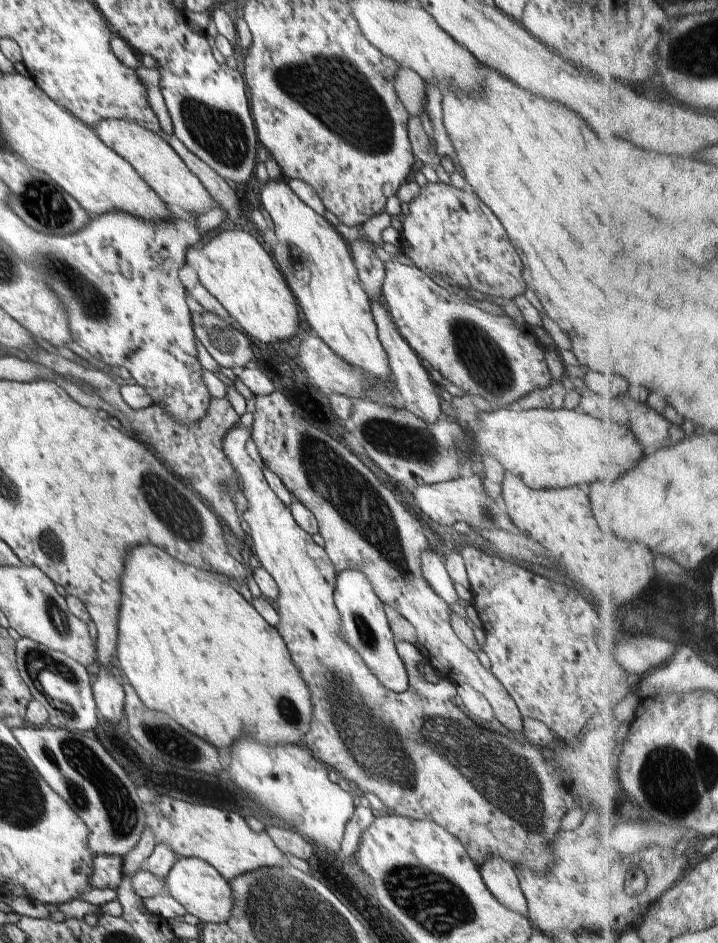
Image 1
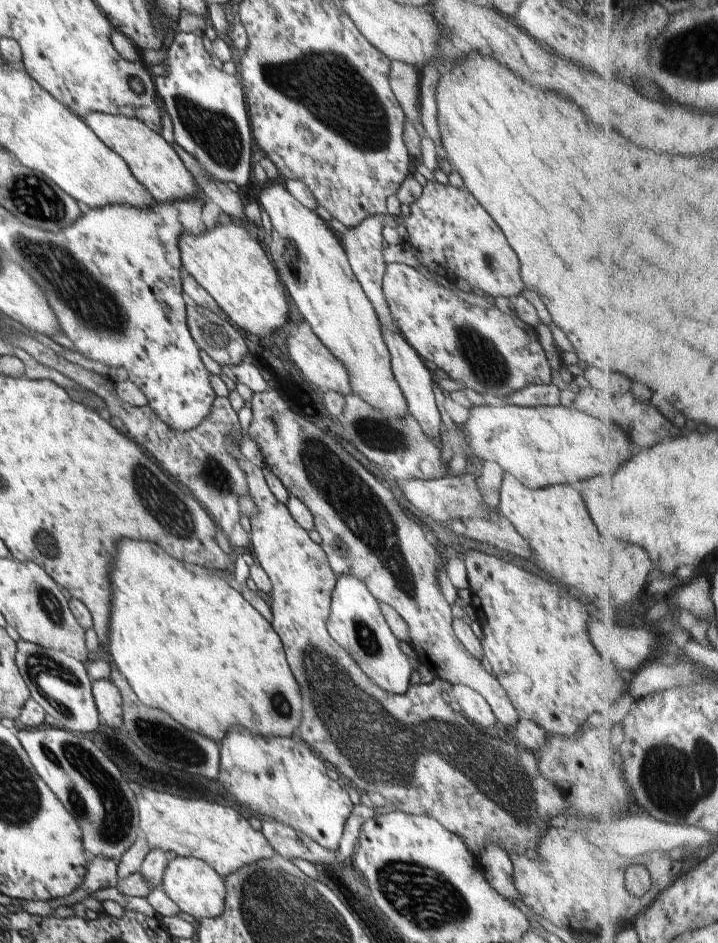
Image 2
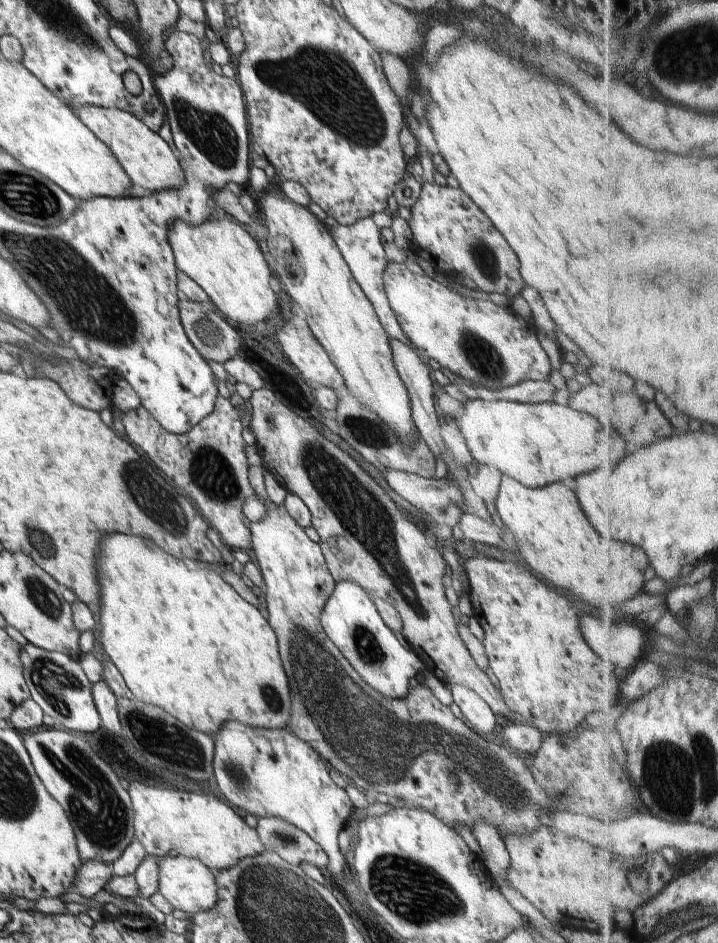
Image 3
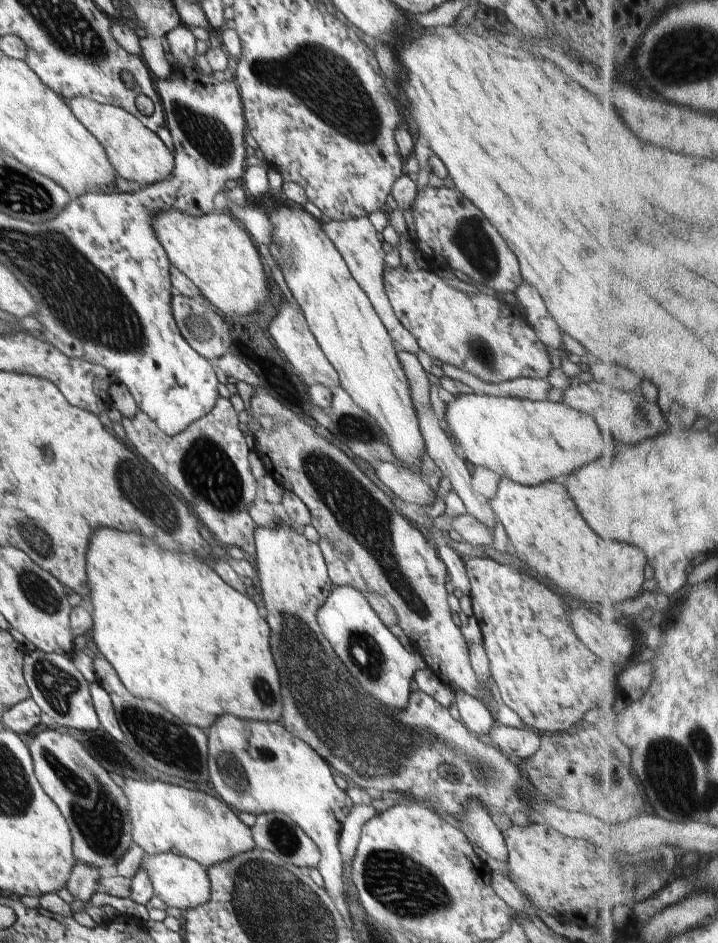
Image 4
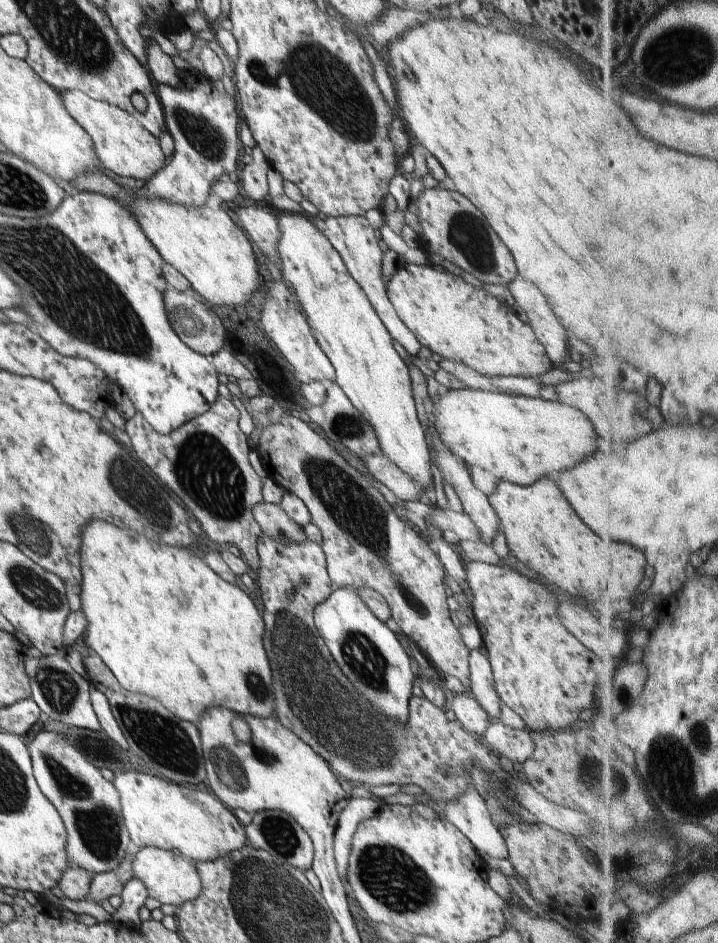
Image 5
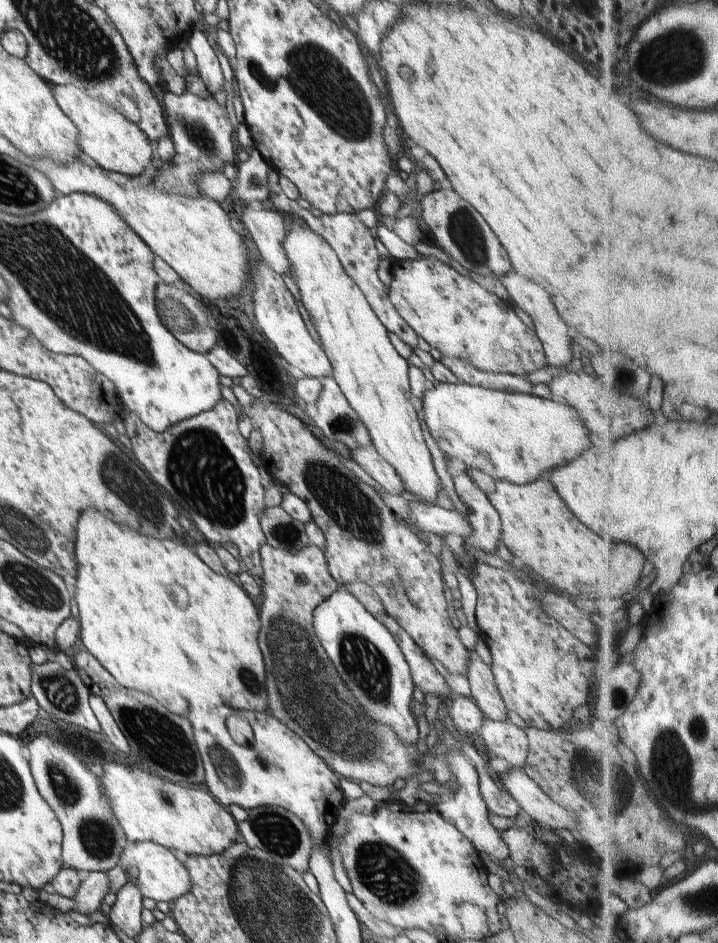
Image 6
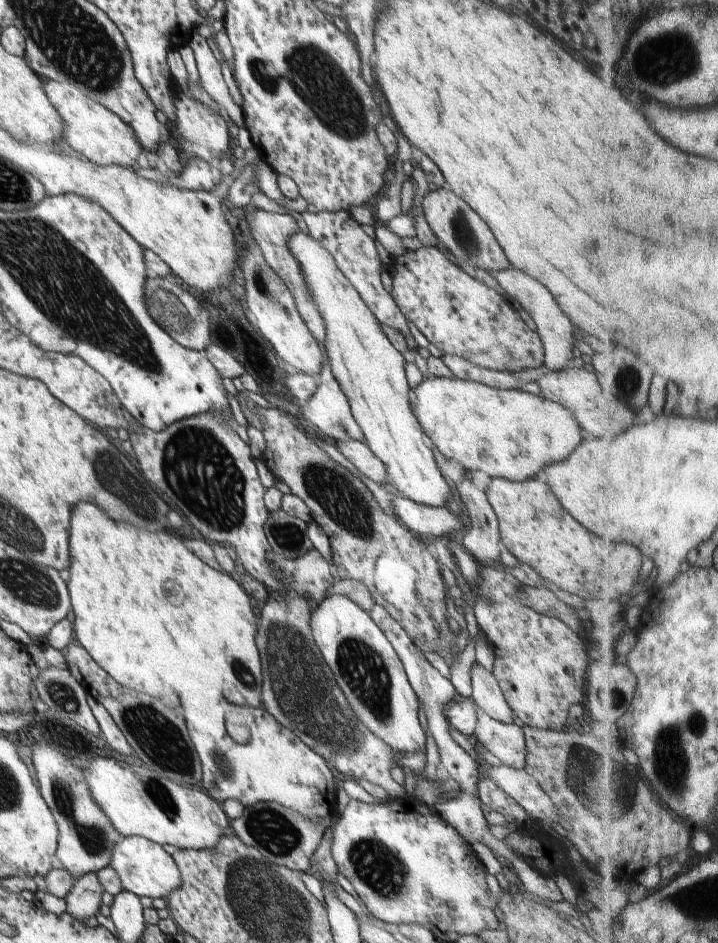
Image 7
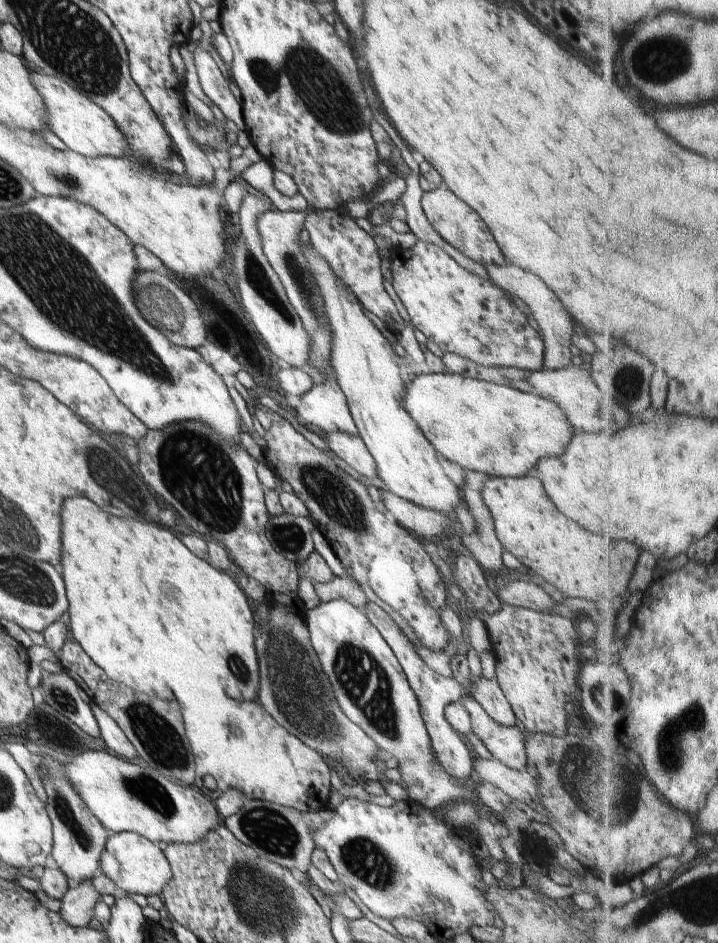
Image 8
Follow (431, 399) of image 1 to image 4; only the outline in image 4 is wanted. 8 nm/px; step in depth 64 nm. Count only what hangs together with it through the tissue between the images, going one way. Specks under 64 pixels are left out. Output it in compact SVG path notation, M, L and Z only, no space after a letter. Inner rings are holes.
M398 350L396 354L398 354L398 360L400 360L400 364L402 364L402 370L406 373L406 378L408 378L408 384L410 385L410 392L412 395L412 404L414 404L414 410L416 410L418 426L420 426L420 432L422 432L422 438L424 438L425 449L428 451L428 456L434 460L437 468L439 468L440 472L444 475L444 478L450 480L452 488L464 503L466 512L474 516L476 520L480 520L488 530L493 530L497 516L494 514L489 500L486 500L482 494L478 494L478 492L474 490L474 487L472 486L472 477L465 460L460 459L456 455L456 452L452 449L450 438L446 436L434 414L432 404L430 403L431 383L430 380L428 380L427 372L422 368L422 365L420 365L417 354L412 354L412 352L406 350Z

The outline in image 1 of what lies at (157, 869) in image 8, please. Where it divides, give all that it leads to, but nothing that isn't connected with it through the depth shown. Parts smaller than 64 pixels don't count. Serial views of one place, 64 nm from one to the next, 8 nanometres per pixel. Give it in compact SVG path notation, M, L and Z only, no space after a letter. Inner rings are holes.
M180 858L172 866L172 870L166 876L169 895L184 906L186 912L199 918L201 924L228 922L232 916L232 888L229 882L208 862L201 858Z

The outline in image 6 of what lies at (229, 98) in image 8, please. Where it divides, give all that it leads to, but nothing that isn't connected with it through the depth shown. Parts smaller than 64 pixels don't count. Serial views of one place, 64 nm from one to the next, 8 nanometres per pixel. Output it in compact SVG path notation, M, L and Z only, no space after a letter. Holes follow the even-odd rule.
M195 29L188 39L188 45L197 60L198 75L206 85L208 92L216 94L224 88L224 76L216 52L206 39L203 31Z

